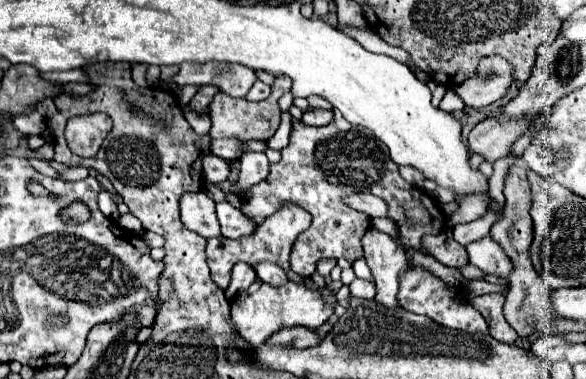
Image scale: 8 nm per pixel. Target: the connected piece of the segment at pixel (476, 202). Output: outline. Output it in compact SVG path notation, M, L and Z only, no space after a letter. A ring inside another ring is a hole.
M481 194L467 196L459 202L459 208L449 216L449 226L473 222L473 220L481 218L483 212L485 212L485 198Z

